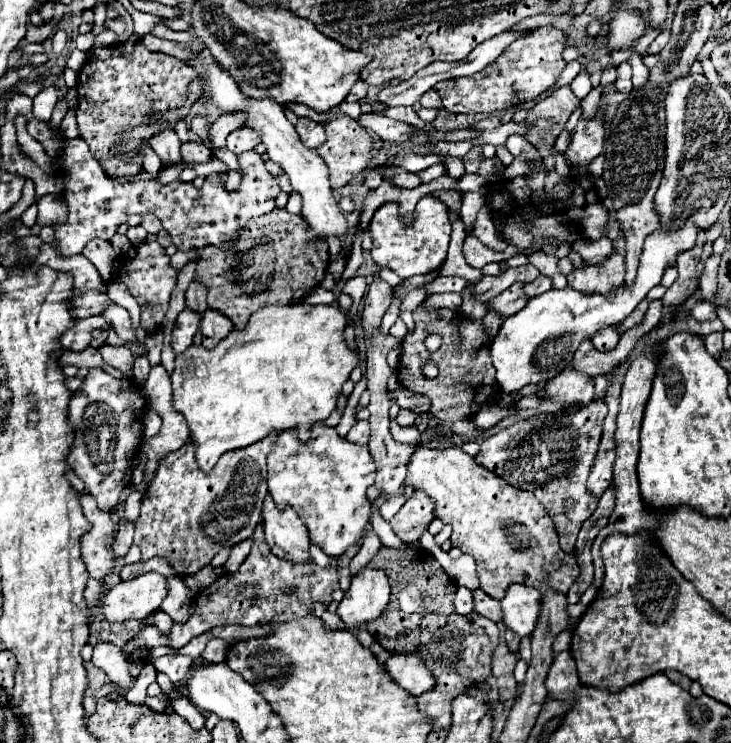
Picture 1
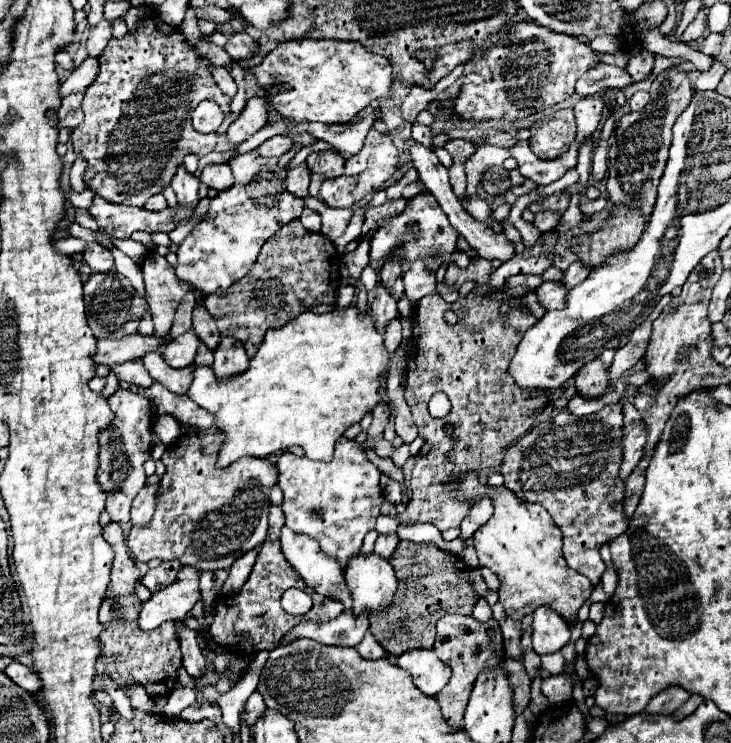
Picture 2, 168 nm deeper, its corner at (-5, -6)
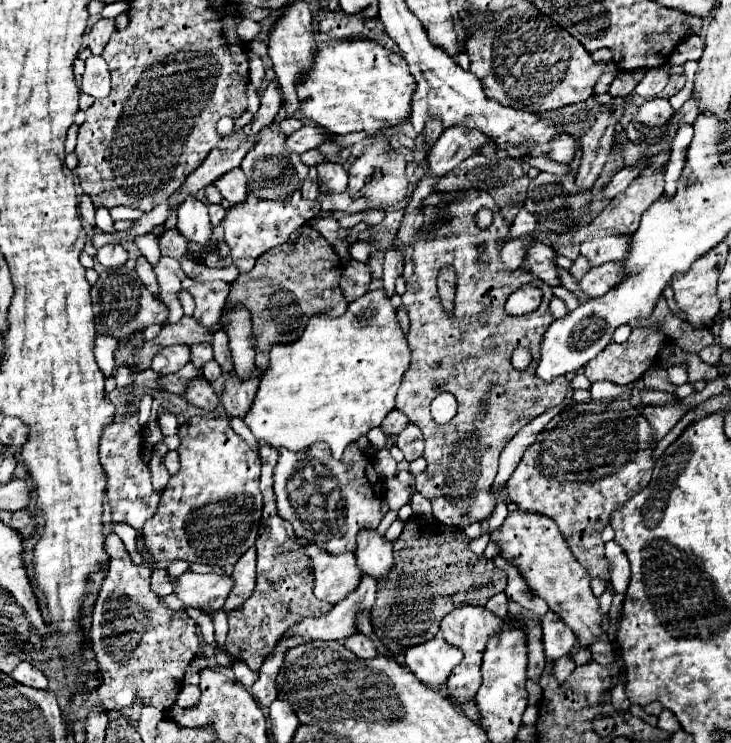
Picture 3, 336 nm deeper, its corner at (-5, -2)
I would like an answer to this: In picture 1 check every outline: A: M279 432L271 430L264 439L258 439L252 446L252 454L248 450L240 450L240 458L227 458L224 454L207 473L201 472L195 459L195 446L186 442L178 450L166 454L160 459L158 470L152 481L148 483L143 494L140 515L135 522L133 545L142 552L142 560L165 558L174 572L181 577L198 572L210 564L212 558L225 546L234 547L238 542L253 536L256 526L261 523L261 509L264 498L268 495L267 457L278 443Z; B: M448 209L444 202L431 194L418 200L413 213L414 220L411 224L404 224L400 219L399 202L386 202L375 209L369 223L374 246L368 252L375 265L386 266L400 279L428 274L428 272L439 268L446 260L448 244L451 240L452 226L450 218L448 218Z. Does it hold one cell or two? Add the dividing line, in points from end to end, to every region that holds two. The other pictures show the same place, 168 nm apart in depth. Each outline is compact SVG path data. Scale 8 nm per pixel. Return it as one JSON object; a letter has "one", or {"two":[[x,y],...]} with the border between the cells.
{"A":"one","B":"one"}

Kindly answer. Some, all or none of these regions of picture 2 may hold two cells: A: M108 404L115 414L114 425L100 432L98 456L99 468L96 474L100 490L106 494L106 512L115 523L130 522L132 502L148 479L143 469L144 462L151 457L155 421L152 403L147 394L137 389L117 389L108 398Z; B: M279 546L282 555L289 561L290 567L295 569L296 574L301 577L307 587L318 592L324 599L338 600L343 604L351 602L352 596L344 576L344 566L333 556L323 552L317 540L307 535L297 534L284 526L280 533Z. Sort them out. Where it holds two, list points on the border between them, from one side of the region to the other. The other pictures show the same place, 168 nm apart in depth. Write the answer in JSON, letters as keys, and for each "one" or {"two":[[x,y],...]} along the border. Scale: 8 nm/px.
{"A":"one","B":"one"}

